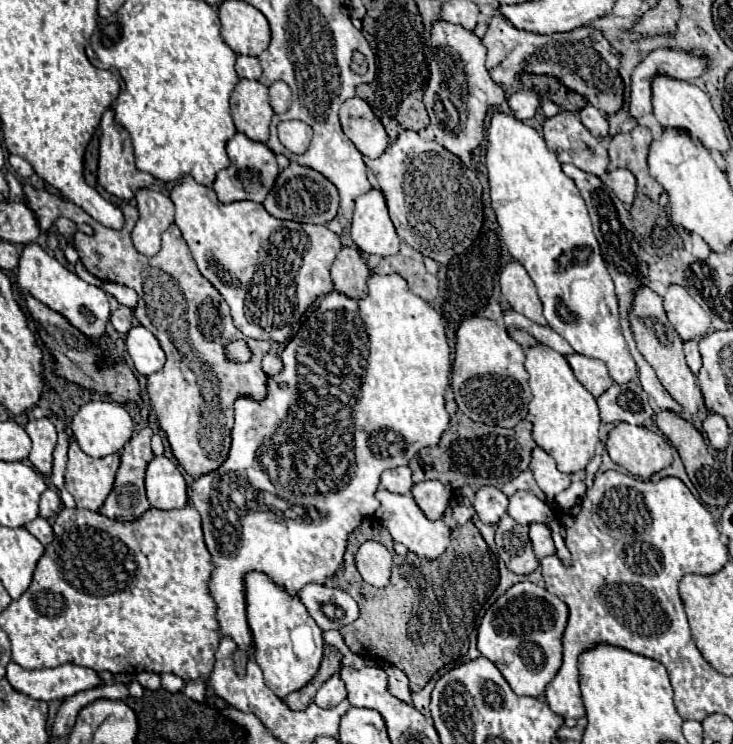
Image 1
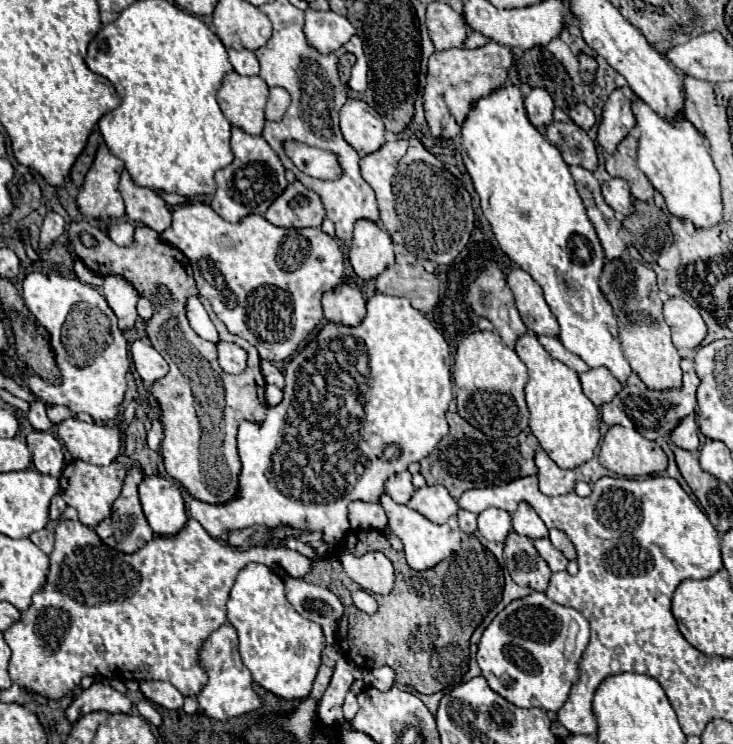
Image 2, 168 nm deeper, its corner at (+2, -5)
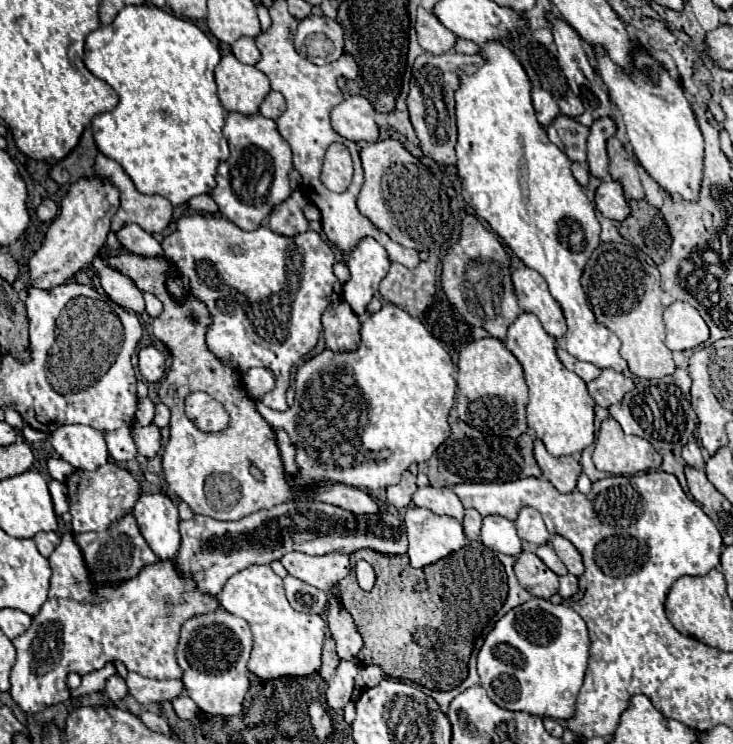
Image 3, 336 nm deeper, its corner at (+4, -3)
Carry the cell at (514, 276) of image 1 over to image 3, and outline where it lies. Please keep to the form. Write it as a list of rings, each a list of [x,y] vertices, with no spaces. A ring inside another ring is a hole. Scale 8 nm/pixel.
[[[520,267],[512,273],[512,283],[518,305],[526,313],[534,313],[548,335],[554,339],[562,337],[566,333],[566,321],[560,305],[552,299],[546,281],[534,269]]]

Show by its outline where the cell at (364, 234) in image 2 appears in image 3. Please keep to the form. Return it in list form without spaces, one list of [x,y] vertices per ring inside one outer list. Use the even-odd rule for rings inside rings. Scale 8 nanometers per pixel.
[[[364,237],[348,255],[346,265],[350,269],[350,281],[344,285],[344,299],[356,315],[362,315],[380,281],[388,273],[390,259],[378,241]]]

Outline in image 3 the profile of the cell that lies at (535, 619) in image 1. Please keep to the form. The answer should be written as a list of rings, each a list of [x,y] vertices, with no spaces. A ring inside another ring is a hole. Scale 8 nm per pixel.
[[[532,597],[530,601],[510,609],[502,619],[496,621],[492,631],[486,635],[482,649],[478,651],[478,675],[488,697],[510,711],[526,711],[538,717],[568,719],[574,715],[576,695],[582,687],[586,663],[588,663],[588,627],[584,619],[564,605],[554,605],[546,599]]]

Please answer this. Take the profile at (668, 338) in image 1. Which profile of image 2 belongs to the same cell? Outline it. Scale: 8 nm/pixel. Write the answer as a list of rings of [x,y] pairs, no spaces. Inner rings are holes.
[[[606,259],[600,275],[600,291],[614,309],[614,315],[618,319],[618,337],[622,353],[628,359],[632,371],[650,389],[680,387],[680,355],[670,341],[670,327],[662,317],[662,301],[658,299],[658,283],[654,269],[646,267],[636,259]]]

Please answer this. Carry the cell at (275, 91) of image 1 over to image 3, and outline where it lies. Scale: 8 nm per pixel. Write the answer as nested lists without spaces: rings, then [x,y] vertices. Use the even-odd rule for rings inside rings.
[[[270,91],[268,95],[266,95],[266,99],[262,101],[262,105],[260,105],[260,113],[264,115],[264,117],[268,117],[268,119],[278,119],[282,113],[286,111],[286,101],[284,101],[284,97],[278,93],[278,91]]]

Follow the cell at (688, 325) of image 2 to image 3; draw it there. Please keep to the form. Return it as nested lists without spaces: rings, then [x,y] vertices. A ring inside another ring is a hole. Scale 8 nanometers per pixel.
[[[674,301],[664,309],[666,323],[666,345],[672,351],[686,351],[708,341],[708,325],[700,313],[686,305],[686,301]]]

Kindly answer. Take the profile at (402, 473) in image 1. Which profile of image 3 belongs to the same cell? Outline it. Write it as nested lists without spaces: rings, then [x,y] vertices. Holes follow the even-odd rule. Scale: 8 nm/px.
[[[406,471],[406,473],[402,473],[402,481],[400,483],[390,485],[386,489],[386,497],[396,509],[404,509],[404,507],[410,505],[414,491],[416,491],[416,477],[410,471]]]

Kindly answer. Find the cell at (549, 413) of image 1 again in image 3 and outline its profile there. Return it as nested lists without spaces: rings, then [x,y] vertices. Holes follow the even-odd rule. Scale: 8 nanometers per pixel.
[[[522,313],[508,329],[506,347],[520,361],[528,383],[528,407],[526,421],[536,437],[546,445],[554,457],[582,453],[594,441],[594,401],[586,391],[586,383],[568,371],[556,357],[554,339],[542,329],[540,321],[532,313]]]

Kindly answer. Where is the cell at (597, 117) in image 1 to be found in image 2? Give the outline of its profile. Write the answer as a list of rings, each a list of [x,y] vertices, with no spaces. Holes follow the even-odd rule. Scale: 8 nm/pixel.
[[[576,103],[568,113],[570,113],[570,119],[572,119],[578,127],[582,127],[582,129],[586,129],[586,131],[596,123],[594,113],[592,113],[592,109],[590,109],[586,103]]]

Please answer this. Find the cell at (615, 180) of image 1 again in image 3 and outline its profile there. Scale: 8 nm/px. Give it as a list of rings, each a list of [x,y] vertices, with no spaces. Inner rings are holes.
[[[602,181],[596,189],[598,211],[614,221],[624,221],[630,215],[630,205],[624,197],[624,189],[618,181]]]

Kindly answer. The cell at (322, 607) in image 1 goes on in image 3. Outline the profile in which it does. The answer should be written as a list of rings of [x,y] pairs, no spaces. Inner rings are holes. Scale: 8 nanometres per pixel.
[[[288,575],[284,579],[284,591],[286,591],[286,597],[290,601],[290,605],[296,609],[296,611],[302,611],[302,613],[316,613],[320,617],[326,617],[328,615],[328,595],[322,593],[322,589],[314,587],[314,585],[308,585],[292,575]]]

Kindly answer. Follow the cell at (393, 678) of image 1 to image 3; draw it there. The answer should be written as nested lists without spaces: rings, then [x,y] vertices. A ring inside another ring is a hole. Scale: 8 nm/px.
[[[366,665],[360,669],[360,677],[364,681],[364,687],[376,687],[384,675],[382,675],[382,669],[378,665]]]

